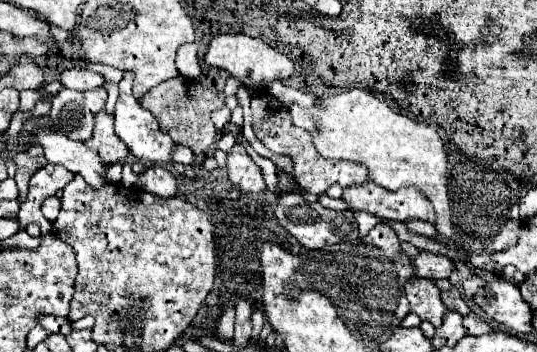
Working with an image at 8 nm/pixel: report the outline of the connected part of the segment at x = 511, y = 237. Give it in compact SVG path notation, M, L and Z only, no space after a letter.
M519 220L507 222L507 224L503 226L503 230L495 236L495 240L493 240L493 250L495 250L495 252L501 252L501 250L511 248L511 246L517 242L519 228L521 228L521 222L519 222Z

